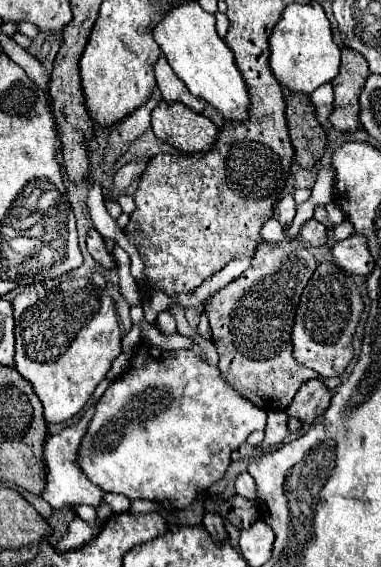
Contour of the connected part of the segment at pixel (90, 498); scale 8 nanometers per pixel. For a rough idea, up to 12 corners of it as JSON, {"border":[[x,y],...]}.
{"border":[[94,409],[44,445],[54,509],[96,507],[104,491],[76,465],[76,447]]}

